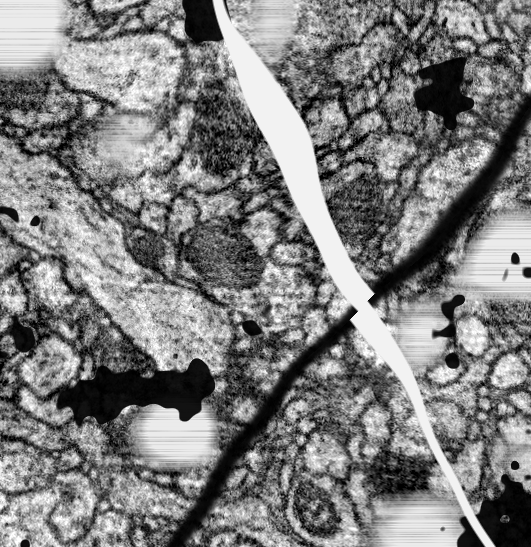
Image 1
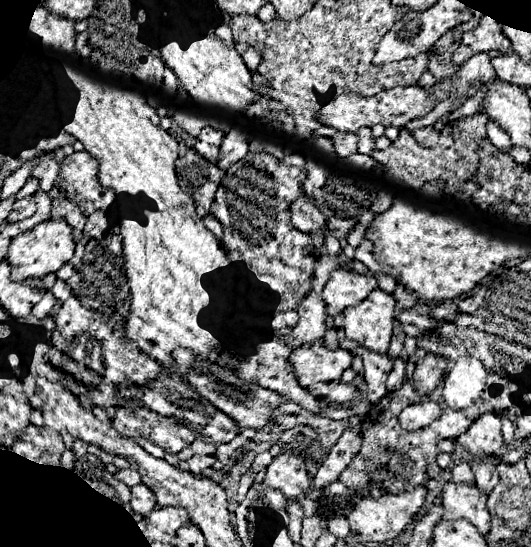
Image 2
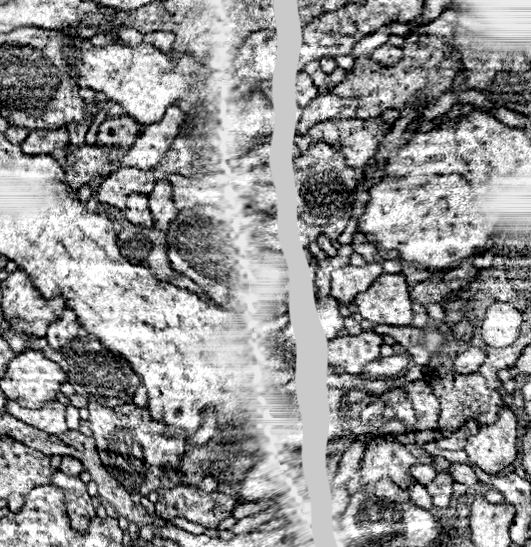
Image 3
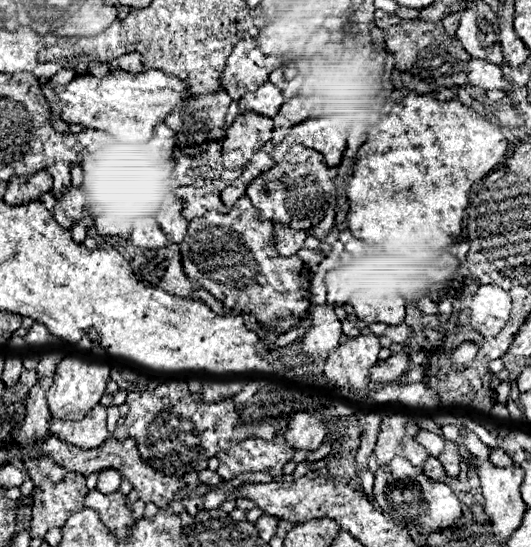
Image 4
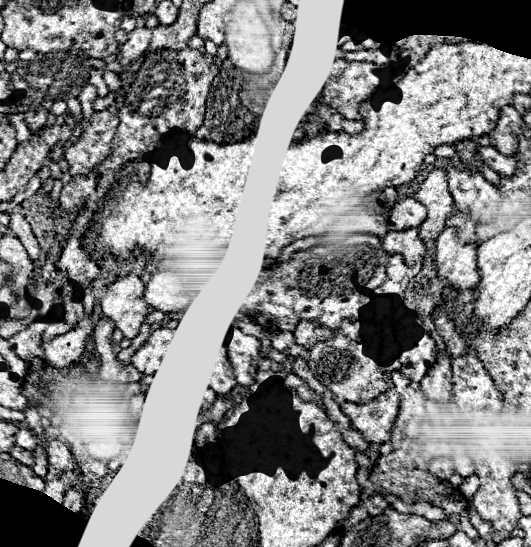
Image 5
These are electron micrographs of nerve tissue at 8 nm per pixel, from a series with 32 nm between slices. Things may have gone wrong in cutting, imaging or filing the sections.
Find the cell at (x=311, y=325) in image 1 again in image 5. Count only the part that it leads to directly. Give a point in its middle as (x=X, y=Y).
(x=164, y=291)

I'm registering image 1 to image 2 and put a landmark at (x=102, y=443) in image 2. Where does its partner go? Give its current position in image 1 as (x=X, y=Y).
(x=172, y=511)

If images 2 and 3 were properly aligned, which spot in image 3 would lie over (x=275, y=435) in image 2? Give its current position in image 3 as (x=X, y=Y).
(x=350, y=427)

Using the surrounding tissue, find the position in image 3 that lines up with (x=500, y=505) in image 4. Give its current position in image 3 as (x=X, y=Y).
(x=486, y=538)

